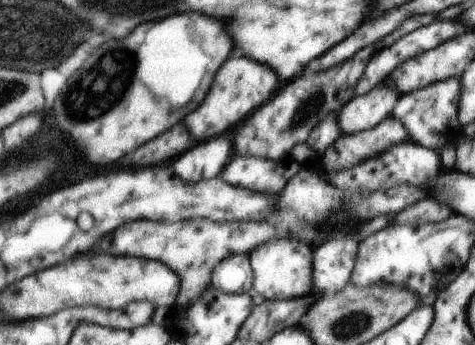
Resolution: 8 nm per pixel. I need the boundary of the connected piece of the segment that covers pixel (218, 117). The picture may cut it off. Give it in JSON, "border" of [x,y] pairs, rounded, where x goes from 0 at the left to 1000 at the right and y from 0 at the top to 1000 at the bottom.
{"border":[[[482,168],[474,174],[474,197],[457,209],[457,232],[448,238],[448,255],[440,255],[440,278],[432,278],[432,301],[423,301],[415,325],[398,325],[398,336],[385,342],[389,377],[415,412],[440,406],[478,377],[482,365],[499,359],[507,342],[528,330],[528,319],[552,310],[571,284],[579,255],[583,255],[583,220],[562,191],[549,191],[520,168],[503,174]]]}

